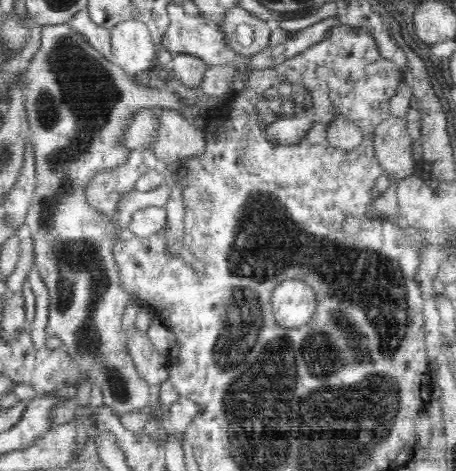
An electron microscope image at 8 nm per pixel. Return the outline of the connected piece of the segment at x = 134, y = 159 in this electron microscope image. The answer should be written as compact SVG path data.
M152 149L133 150L126 163L114 170L96 174L86 186L88 204L96 211L113 217L124 193L134 189L136 181L148 171L155 170L159 159Z

